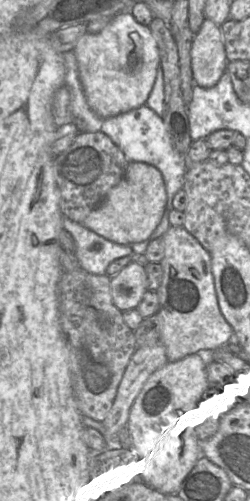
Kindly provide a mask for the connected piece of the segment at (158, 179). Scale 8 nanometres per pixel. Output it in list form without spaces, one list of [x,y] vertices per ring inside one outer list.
[[[130,162],[122,180],[81,223],[98,235],[121,245],[133,245],[147,240],[164,214],[167,196],[161,172],[145,162]]]

